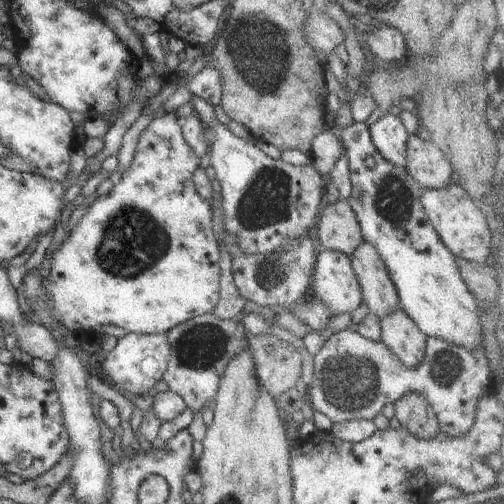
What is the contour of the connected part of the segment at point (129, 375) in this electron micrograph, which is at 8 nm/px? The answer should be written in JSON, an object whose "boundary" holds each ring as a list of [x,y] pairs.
{"boundary":[[[127,333],[118,339],[118,343],[110,352],[105,354],[104,360],[99,366],[106,373],[106,376],[114,382],[118,392],[144,396],[146,392],[150,392],[162,380],[167,369],[169,354],[170,346],[168,346],[166,333]]]}

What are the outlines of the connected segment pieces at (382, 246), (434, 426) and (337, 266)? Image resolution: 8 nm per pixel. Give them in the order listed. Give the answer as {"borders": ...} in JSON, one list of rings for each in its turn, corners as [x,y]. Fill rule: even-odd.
{"borders":[[[[353,120],[340,130],[340,139],[349,162],[352,186],[348,204],[358,218],[363,240],[380,252],[404,312],[427,337],[439,338],[466,350],[483,346],[479,301],[464,284],[456,257],[444,246],[422,206],[423,186],[407,170],[382,158],[365,122]]],[[[408,392],[394,402],[395,416],[402,428],[414,438],[436,438],[440,433],[438,418],[430,404],[416,392]]],[[[321,248],[314,266],[314,284],[309,291],[334,316],[350,314],[363,304],[362,290],[344,252]]]]}

